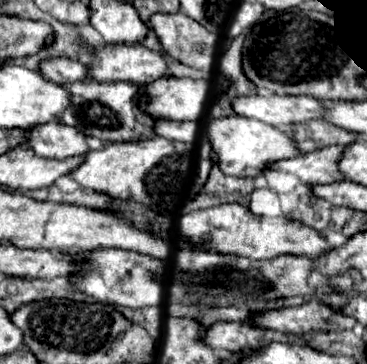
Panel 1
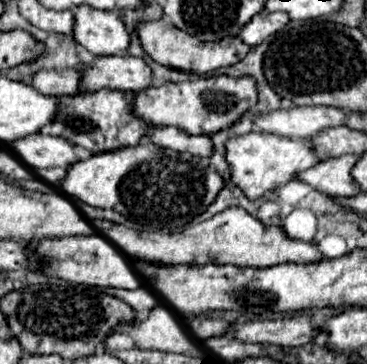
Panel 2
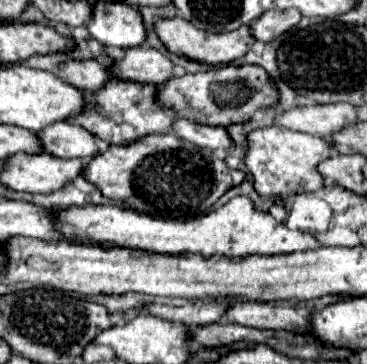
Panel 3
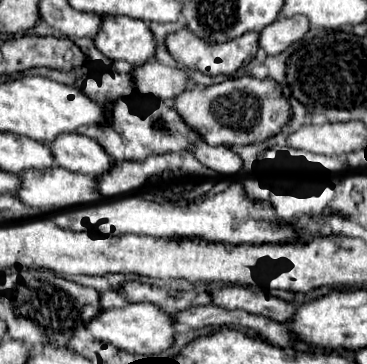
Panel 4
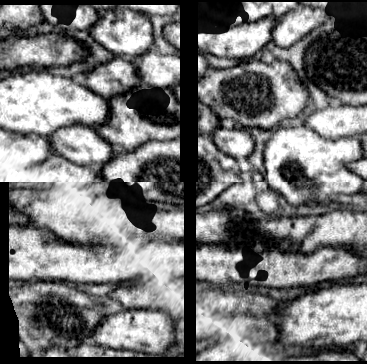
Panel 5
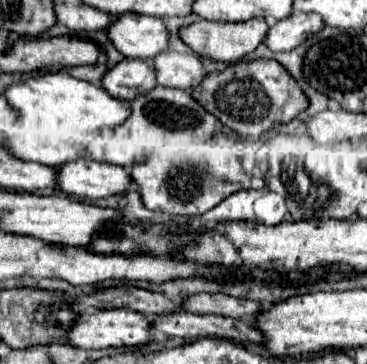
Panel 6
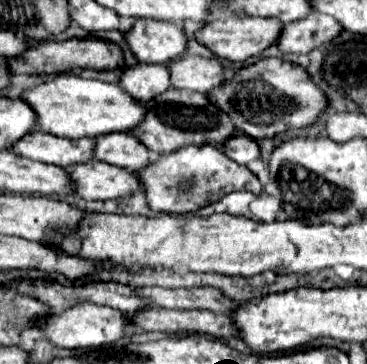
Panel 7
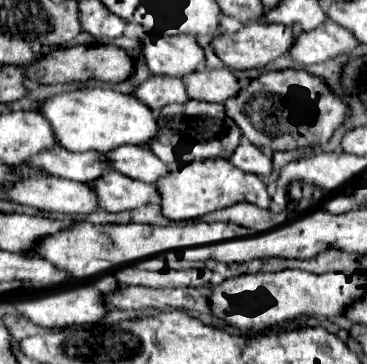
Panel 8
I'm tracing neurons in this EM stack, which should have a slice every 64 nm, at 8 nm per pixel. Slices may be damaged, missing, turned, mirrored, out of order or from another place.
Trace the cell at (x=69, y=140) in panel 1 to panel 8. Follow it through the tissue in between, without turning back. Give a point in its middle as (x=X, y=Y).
(x=137, y=162)

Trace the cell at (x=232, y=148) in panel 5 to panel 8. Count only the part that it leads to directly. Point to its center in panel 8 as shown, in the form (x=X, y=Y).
(x=249, y=158)

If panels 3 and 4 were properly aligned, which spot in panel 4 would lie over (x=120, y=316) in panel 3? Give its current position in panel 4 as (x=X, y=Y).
(x=119, y=304)

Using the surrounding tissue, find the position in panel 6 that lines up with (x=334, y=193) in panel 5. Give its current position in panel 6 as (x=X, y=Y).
(x=335, y=201)

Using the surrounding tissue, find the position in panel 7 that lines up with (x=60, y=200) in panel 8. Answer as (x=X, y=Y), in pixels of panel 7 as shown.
(x=54, y=185)

